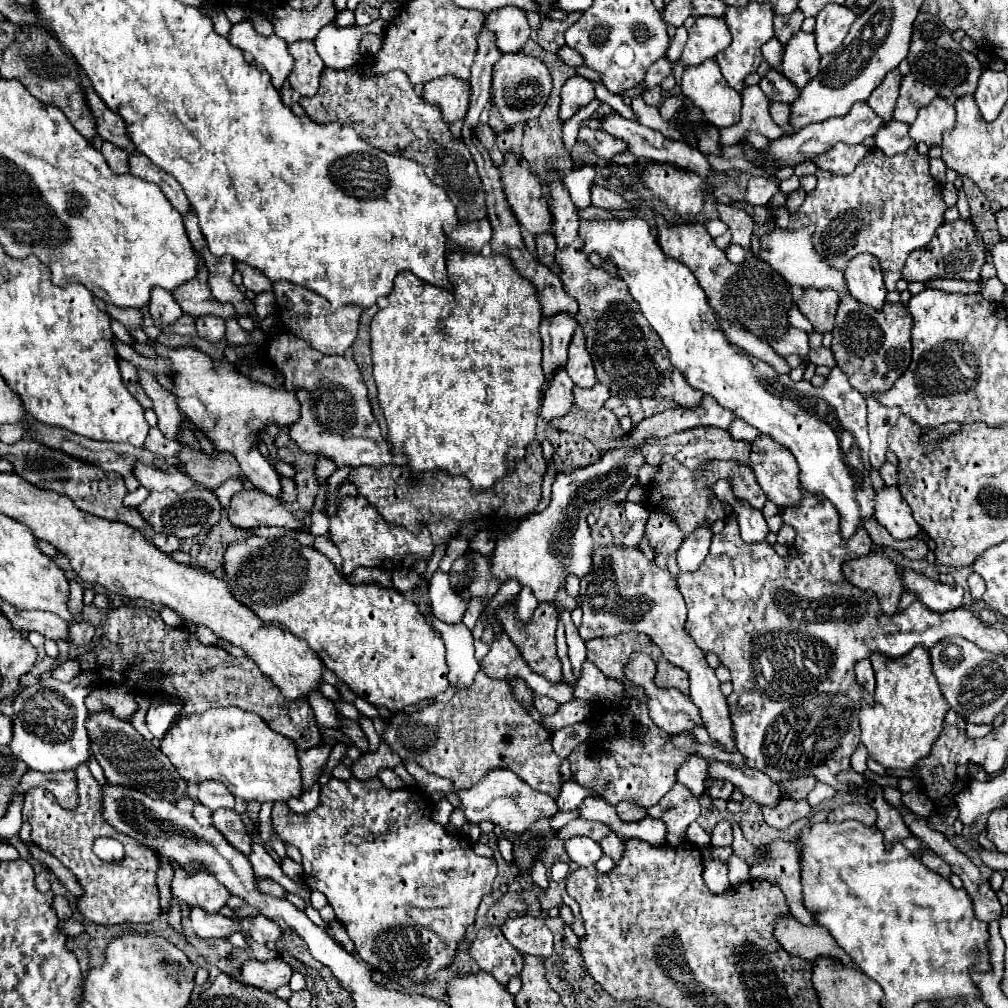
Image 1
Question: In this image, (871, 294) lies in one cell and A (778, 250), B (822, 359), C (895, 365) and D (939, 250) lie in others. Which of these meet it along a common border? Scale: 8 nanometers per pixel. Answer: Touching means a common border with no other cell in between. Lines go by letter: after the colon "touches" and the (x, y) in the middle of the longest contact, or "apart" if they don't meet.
A: touches (845, 282)
B: apart
C: touches (866, 303)
D: apart

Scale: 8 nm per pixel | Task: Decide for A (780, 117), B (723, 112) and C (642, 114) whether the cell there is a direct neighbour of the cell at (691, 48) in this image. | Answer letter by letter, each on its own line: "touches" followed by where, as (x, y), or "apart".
A: apart
B: touches (700, 63)
C: apart

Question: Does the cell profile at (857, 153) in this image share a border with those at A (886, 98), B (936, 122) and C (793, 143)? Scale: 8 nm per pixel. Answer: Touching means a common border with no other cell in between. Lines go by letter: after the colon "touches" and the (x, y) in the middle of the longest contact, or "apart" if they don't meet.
A: apart
B: apart
C: touches (834, 145)

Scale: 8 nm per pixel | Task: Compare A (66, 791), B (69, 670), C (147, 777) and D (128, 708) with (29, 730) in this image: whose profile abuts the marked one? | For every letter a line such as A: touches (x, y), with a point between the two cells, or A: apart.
A: touches (50, 772)
B: touches (61, 680)
C: touches (87, 734)
D: touches (85, 698)

